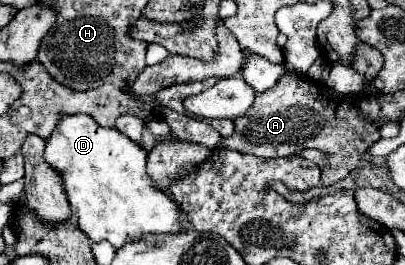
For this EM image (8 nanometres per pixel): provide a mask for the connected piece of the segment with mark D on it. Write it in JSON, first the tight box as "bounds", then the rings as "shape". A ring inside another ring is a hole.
{"bounds":[45,115,183,249],"shape":[[[71,115],[63,117],[45,147],[45,161],[63,175],[63,185],[73,209],[77,209],[77,223],[81,231],[91,241],[109,241],[115,249],[137,241],[149,233],[181,233],[183,231],[183,213],[181,207],[171,199],[167,191],[161,191],[153,185],[153,179],[145,171],[147,153],[141,145],[133,143],[129,137],[115,129],[99,127],[89,115]]]}

